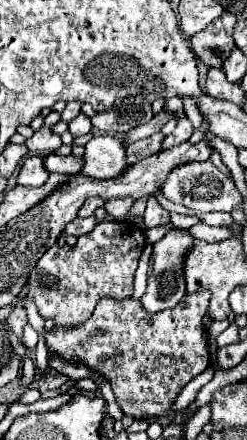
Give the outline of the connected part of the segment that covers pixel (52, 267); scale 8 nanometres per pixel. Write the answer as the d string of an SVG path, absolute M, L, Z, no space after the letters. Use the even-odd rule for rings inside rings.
M99 223L91 233L81 235L75 247L53 245L35 265L29 275L29 293L41 317L49 317L55 325L77 325L87 321L101 297L109 295L125 299L133 295L133 277L141 251L145 247L145 235L135 223Z

